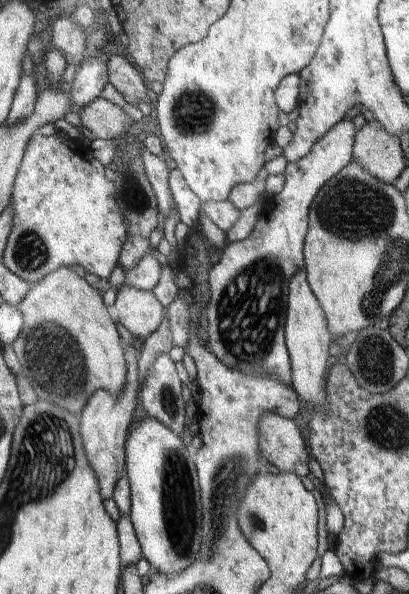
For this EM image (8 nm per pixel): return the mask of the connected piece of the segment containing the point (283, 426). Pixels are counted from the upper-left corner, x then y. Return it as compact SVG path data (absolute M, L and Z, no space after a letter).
M264 413L258 422L258 447L263 458L281 473L307 476L308 452L295 423L273 413Z

